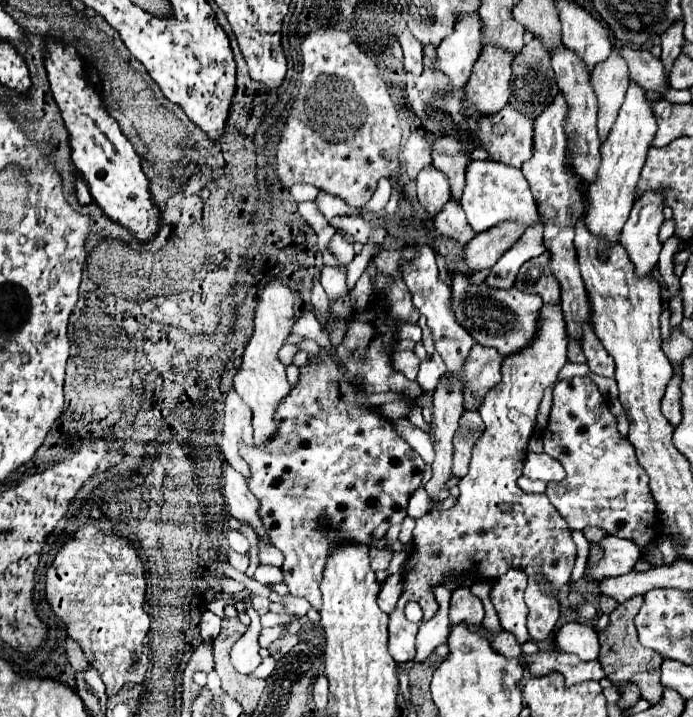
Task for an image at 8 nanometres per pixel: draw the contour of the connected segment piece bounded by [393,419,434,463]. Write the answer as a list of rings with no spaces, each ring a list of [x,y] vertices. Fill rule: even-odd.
[[[399,419],[393,422],[394,428],[398,429],[400,436],[416,451],[424,461],[432,462],[434,452],[430,434],[415,427],[406,419]]]

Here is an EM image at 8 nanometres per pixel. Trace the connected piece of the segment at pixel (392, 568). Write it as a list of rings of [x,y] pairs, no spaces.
[[[396,551],[393,553],[392,560],[388,569],[386,570],[387,576],[393,574],[400,574],[401,569],[403,571],[404,565],[408,559],[409,555],[405,551]]]

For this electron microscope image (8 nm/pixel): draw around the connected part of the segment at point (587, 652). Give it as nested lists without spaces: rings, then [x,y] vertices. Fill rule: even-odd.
[[[568,621],[562,625],[554,635],[554,645],[556,651],[562,653],[574,653],[582,661],[590,661],[598,657],[600,645],[598,645],[598,635],[592,625],[582,625],[576,621]]]

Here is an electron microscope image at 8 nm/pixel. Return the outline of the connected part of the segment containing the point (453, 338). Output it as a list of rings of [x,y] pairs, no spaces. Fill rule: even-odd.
[[[415,240],[406,241],[406,247],[416,247],[420,251],[420,259],[414,259],[414,263],[404,265],[404,279],[408,289],[414,295],[414,305],[420,307],[420,313],[426,315],[428,319],[428,327],[434,333],[434,343],[436,343],[436,351],[442,355],[448,371],[464,371],[464,359],[468,357],[468,351],[474,347],[474,339],[472,335],[460,327],[454,319],[454,313],[448,307],[448,299],[450,299],[450,287],[442,281],[438,281],[438,269],[436,269],[436,257],[434,257],[434,249],[424,247],[422,243],[416,243]]]

